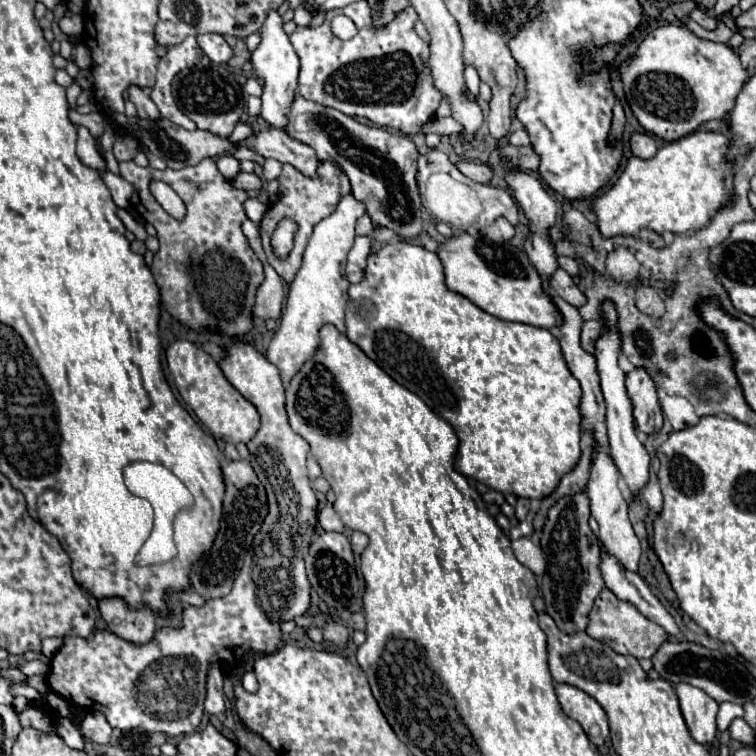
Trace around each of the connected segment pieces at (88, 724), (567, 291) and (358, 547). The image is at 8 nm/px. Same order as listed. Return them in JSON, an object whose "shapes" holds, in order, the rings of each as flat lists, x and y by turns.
{"shapes":[[[88,714,82,724,80,724,80,732,86,740,90,742,96,742,96,744,108,744,110,740,110,734,112,734,112,728,108,726,104,714]],[[558,268,556,274,552,276,552,280,550,280,550,290,552,290,556,296,564,298,568,304,576,306,576,308,580,308,580,306,586,304,586,296,578,290,578,286,572,282,572,278,570,278,562,268]],[[352,532,350,542,352,542,352,550,354,550,354,554,362,554,364,548,368,546,368,536,366,536,364,532]]]}

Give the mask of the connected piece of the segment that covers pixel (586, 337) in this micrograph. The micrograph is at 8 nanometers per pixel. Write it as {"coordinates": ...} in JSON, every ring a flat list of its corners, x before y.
{"coordinates":[[586,320,584,326,582,326,582,346,584,346,584,350,594,354,594,344,596,344,600,334,602,334,600,322,598,320]]}

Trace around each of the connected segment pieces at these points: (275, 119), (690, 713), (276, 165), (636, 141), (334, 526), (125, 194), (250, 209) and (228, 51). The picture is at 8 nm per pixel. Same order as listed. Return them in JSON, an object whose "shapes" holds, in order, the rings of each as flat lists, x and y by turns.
{"shapes":[[[274,10,268,12,268,18,260,28,260,34,262,34,262,42,252,54,252,64,254,64,256,76,264,82,262,84,262,118,270,126,286,130,288,114,292,110,292,102,298,88,298,58,286,32,282,30,282,18,278,16,278,12]],[[686,682,676,684,676,694,680,698,680,708,690,728,690,734,698,742,710,744,716,736,718,704,712,698,708,698,708,694,704,694,700,688,690,686]],[[266,158,264,162,264,180,272,180,272,178,278,178,280,176,280,170,282,170,282,164,274,158]],[[632,134,630,136,630,152,632,152,632,156,648,160,648,158,652,158,656,154,656,150,658,150,656,140,650,134]],[[326,504,320,512,318,512,318,522,322,526,322,530,326,532,344,532,346,526,342,524,340,516,336,514,336,510,332,508,332,504]],[[106,170,106,172,102,174,102,180,104,180,104,184,108,186,114,204,120,206,120,208,126,208,130,196,132,196,132,192,134,192,134,186,132,186,130,182,126,182,122,176,112,174,110,170]],[[248,198,246,202,244,202,244,210,246,210,246,216,252,220,252,222,260,222,262,220,262,216,264,216,264,212,268,210,268,206,266,204,262,204,260,200,254,200,254,198]],[[200,34,198,46,212,62,228,62,232,58,232,48,220,34]]]}

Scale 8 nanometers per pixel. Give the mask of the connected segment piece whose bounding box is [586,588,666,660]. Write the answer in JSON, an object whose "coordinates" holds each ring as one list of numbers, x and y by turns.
{"coordinates":[[604,588,594,602,594,606,590,610,590,622,588,622,586,632,592,638,608,644,616,654,634,656,638,660,650,658,658,650,658,646,666,640,664,630,660,630,660,626,656,626,656,622,652,622,644,614,640,614,636,610,636,606,632,606,630,602,616,598,608,588]]}

